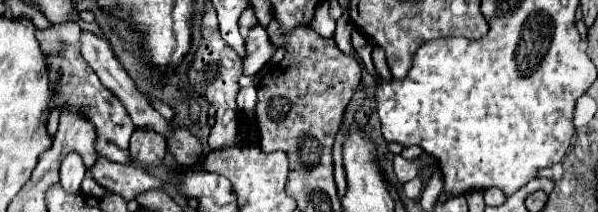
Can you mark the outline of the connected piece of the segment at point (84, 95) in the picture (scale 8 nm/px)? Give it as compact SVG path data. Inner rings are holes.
M75 22L57 24L47 30L37 30L37 40L41 42L43 50L47 52L51 84L53 84L53 88L57 88L57 94L53 98L51 108L53 106L71 108L77 104L83 106L85 116L89 116L89 120L97 128L99 156L103 156L111 162L119 162L119 164L135 164L131 160L131 152L129 152L129 138L131 138L131 132L135 130L135 126L133 126L129 114L125 112L123 104L99 82L93 68L83 60L83 56L79 52L79 34L81 34L81 28ZM59 92L61 92L61 96L59 96Z

